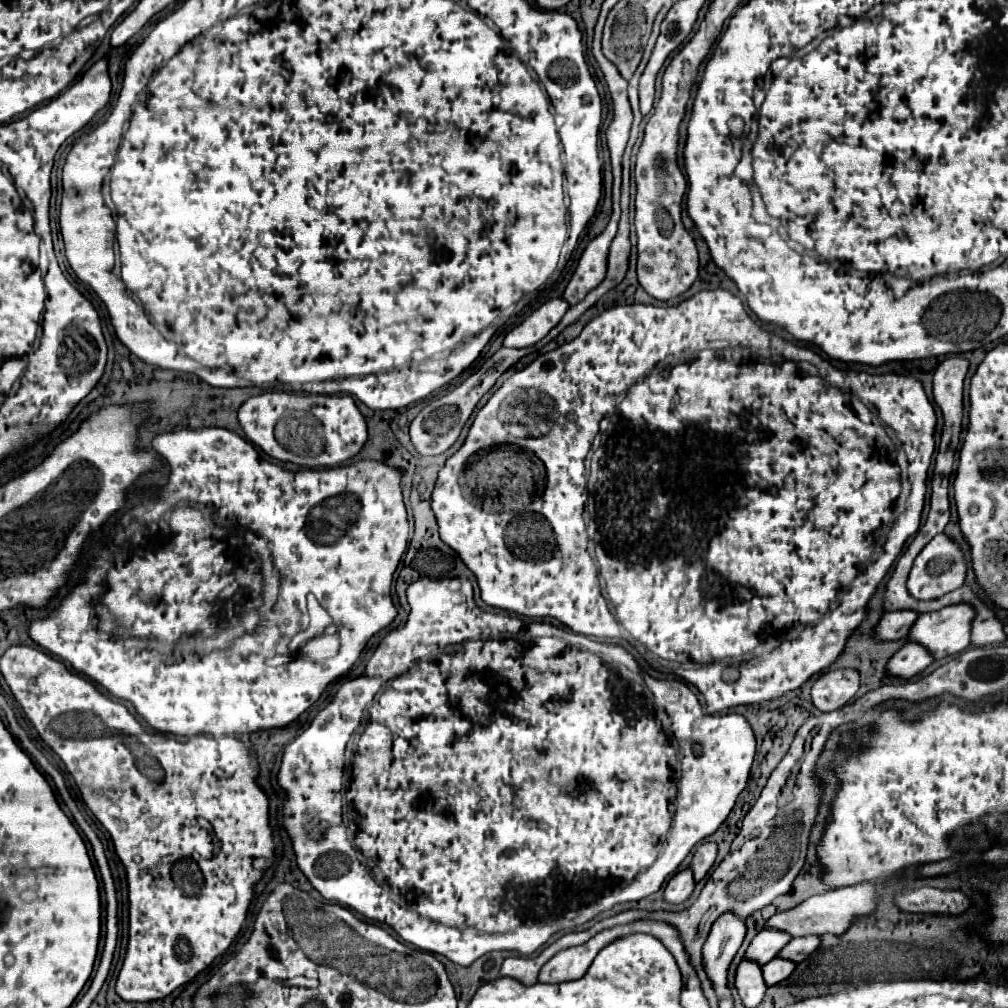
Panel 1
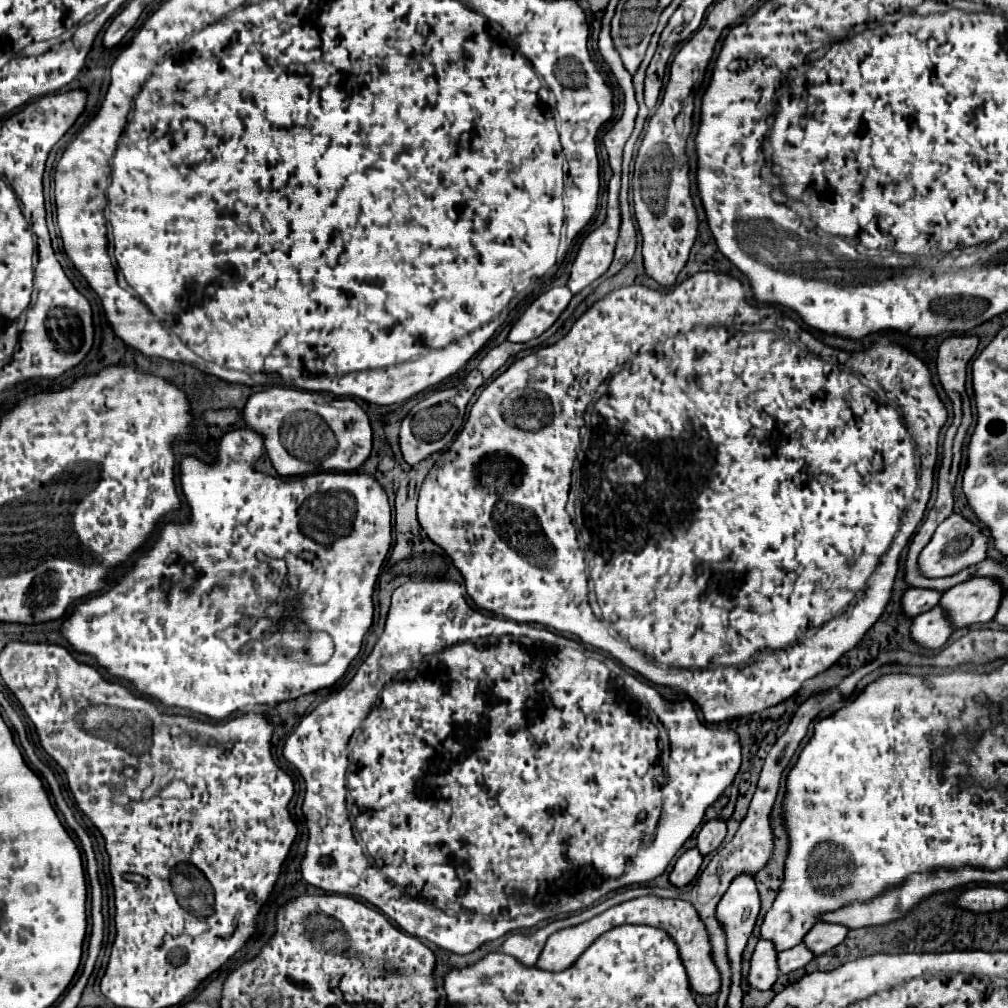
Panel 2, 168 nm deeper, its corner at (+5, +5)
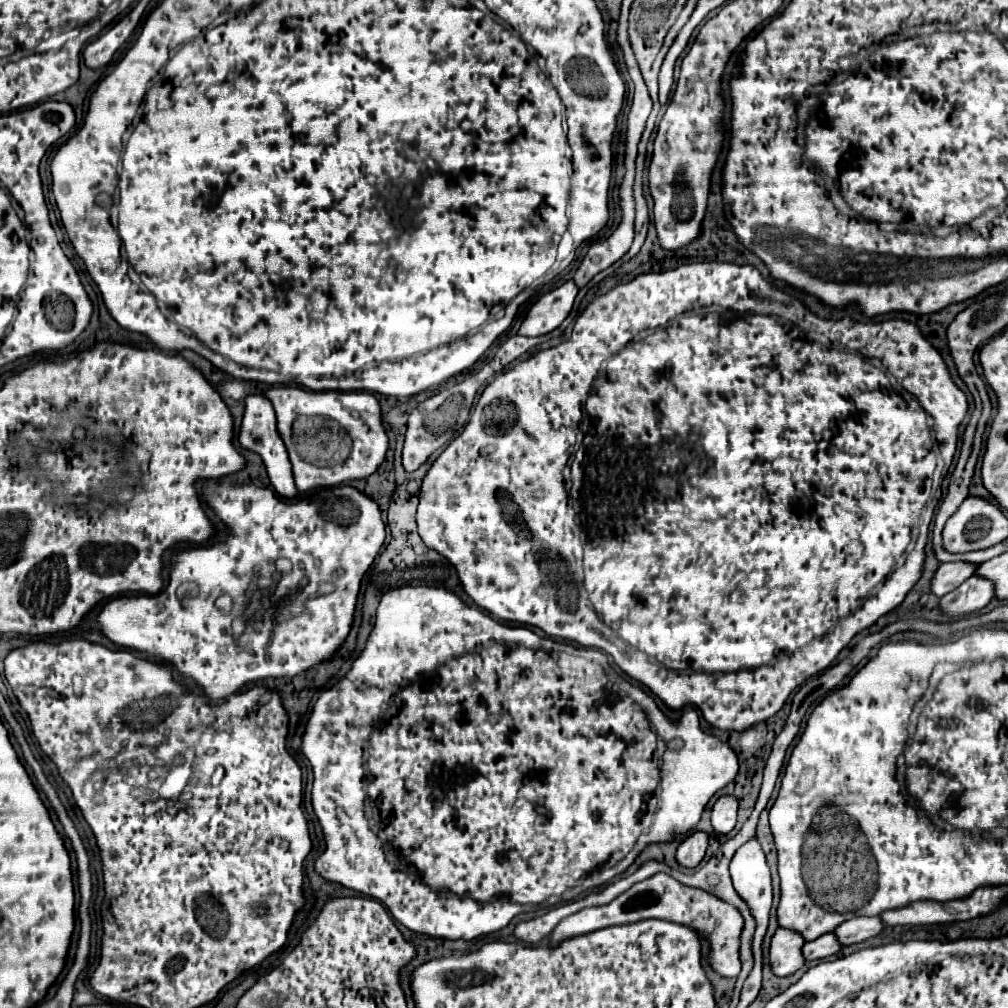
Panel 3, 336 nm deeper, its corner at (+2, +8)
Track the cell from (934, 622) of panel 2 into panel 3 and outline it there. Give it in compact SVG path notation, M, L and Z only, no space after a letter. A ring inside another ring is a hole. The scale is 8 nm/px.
M974 574L964 584L960 584L954 592L946 594L940 600L940 610L954 618L954 616L982 610L992 598L994 598L992 580Z

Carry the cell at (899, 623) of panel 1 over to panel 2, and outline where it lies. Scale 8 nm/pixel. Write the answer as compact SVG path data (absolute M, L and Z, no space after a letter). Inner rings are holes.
M907 589L901 599L901 609L903 615L913 619L929 609L933 609L941 599L941 593L937 591L919 591L919 589Z

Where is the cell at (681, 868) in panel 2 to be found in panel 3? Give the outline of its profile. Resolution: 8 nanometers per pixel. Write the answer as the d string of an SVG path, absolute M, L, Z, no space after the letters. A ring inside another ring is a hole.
M692 832L680 842L680 846L676 850L676 860L686 868L694 868L704 858L706 846L708 846L708 834Z

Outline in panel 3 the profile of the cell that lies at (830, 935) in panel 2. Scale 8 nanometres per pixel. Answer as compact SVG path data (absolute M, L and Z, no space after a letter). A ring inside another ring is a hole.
M874 916L874 918L852 918L852 920L846 920L842 926L838 926L834 930L834 934L838 936L838 940L844 946L850 946L850 944L864 942L868 938L874 938L874 936L882 934L884 928L886 928L886 924L882 922L880 916Z

